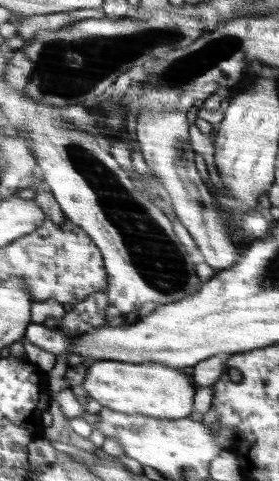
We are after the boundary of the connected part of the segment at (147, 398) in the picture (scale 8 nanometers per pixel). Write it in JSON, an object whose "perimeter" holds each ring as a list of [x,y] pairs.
{"perimeter":[[[96,361],[89,366],[81,385],[101,406],[120,413],[173,420],[188,417],[195,409],[196,381],[192,375],[157,362]]]}

